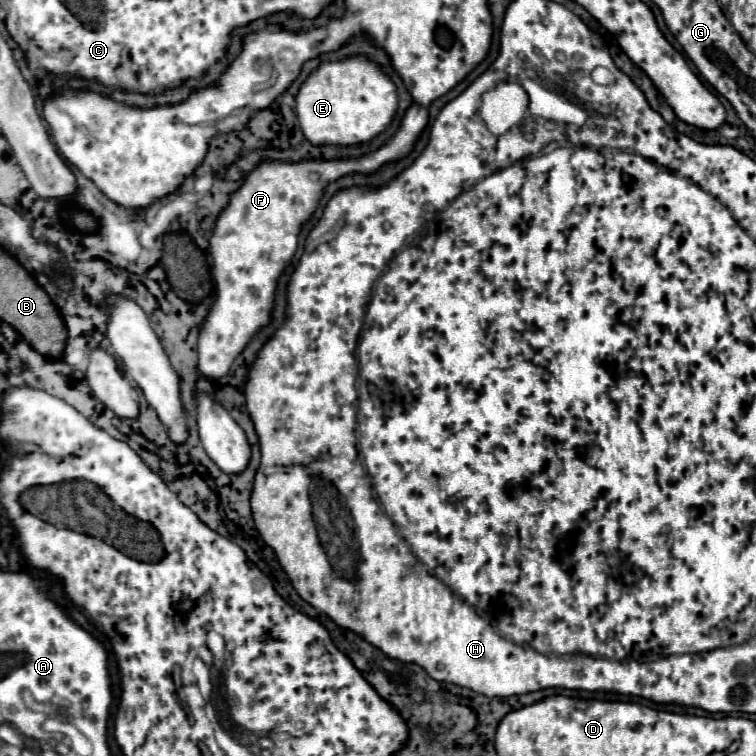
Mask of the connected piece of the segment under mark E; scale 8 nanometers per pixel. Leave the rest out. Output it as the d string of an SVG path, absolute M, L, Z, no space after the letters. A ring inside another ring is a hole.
M364 54L348 56L338 62L322 62L306 76L296 96L298 122L312 144L348 146L354 142L368 142L392 122L396 108L398 94L394 82Z

